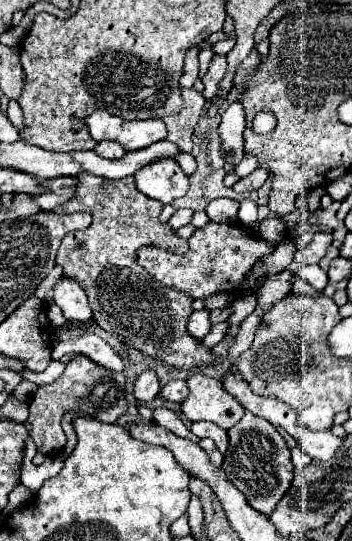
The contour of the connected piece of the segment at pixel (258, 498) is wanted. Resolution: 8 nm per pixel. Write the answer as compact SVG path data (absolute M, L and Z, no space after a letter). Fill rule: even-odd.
M245 412L241 422L235 424L227 434L229 448L223 460L227 480L247 498L249 506L253 506L257 512L269 518L269 514L275 510L277 502L283 498L283 494L293 482L291 452L283 436L275 430L275 426L251 412Z

